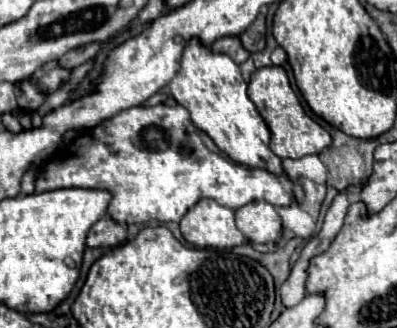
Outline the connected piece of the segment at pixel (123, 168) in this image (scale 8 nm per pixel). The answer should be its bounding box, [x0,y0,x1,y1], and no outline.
[36,106,294,224]

